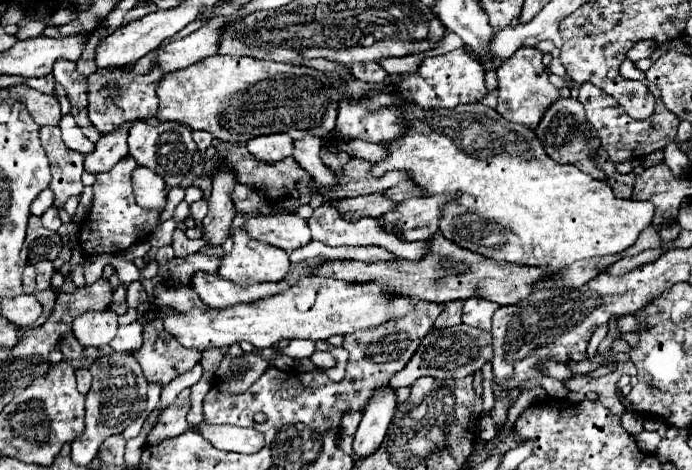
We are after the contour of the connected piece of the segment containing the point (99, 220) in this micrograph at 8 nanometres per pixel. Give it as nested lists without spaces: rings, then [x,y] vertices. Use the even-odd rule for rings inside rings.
[[[124,158],[120,160],[110,172],[96,174],[96,182],[92,184],[94,188],[94,200],[92,200],[92,210],[88,218],[80,224],[78,230],[78,242],[80,248],[84,250],[86,256],[96,256],[96,254],[120,254],[128,250],[132,244],[148,240],[152,232],[160,226],[160,212],[162,210],[142,210],[134,202],[132,194],[132,170],[136,168],[134,158]]]

